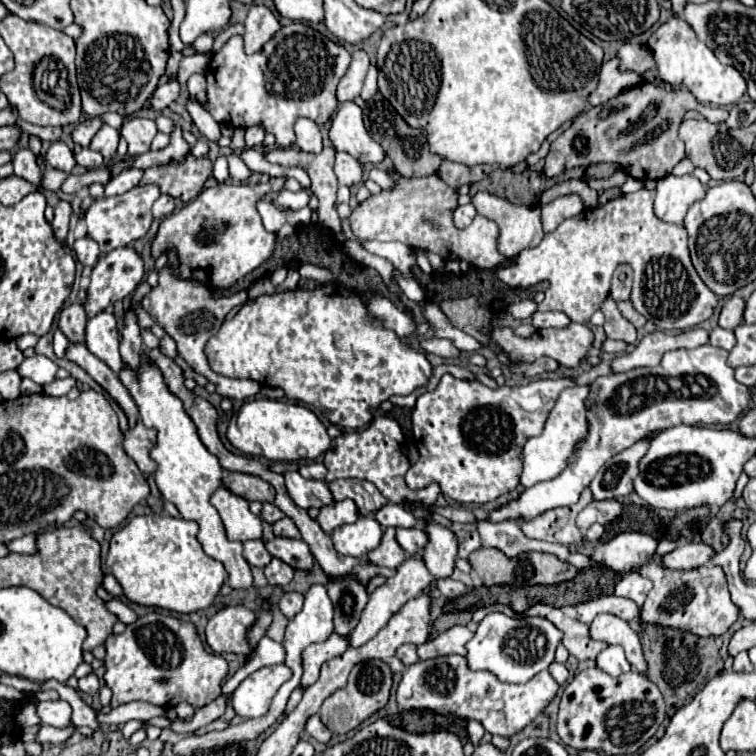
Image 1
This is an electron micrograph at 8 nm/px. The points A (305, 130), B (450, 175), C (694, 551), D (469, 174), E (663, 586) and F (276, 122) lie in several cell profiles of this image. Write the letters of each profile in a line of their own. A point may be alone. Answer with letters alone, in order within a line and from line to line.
A
B D
C
E
F

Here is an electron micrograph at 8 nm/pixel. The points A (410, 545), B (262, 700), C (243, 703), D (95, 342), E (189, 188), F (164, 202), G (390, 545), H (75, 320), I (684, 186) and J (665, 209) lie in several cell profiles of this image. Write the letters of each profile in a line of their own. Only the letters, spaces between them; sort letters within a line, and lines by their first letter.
A
B C
D
E
F
G
H
I J

